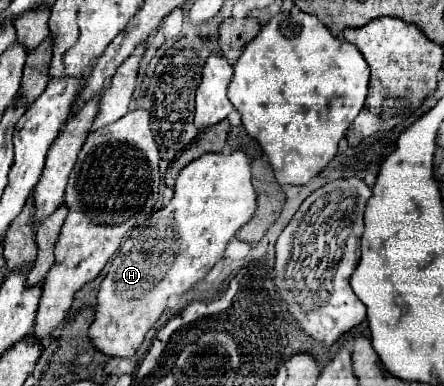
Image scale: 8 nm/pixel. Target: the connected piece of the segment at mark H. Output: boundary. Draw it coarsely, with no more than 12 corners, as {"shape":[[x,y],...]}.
{"shape":[[242,151],[188,163],[98,291],[92,343],[136,353],[256,211]]}

